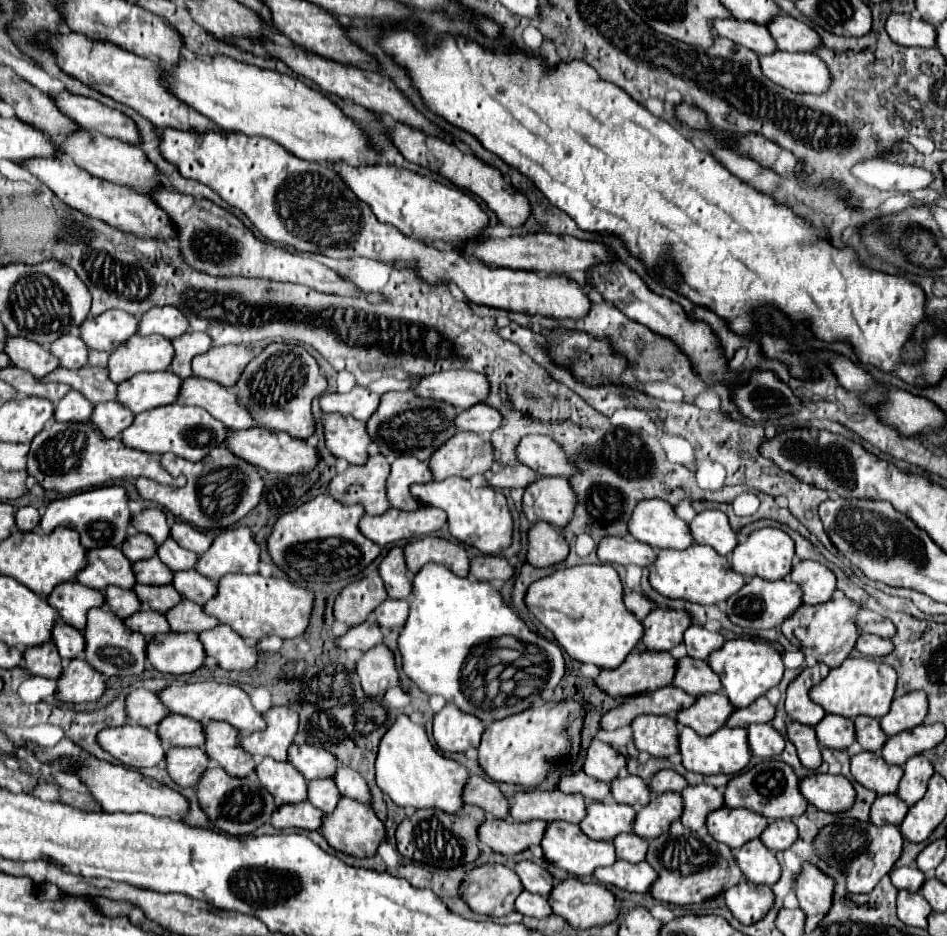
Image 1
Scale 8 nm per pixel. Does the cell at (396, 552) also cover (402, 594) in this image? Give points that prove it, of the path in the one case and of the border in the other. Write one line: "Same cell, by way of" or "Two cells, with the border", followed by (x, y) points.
Same cell, by way of (387, 574)

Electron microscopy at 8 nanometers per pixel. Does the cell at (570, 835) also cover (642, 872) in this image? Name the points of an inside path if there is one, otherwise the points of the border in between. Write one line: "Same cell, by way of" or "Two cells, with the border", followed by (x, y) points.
Two cells, with the border (593, 876), (595, 871), (599, 867), (611, 866), (617, 859)

